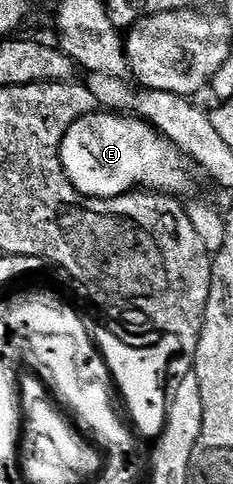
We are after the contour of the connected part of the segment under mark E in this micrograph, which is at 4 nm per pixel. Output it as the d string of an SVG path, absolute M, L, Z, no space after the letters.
M119 112L87 114L85 118L80 118L74 124L70 124L70 128L64 134L62 148L60 149L60 163L70 180L70 184L74 184L74 188L78 192L85 194L88 198L117 198L123 194L135 191L137 188L147 188L152 192L172 192L172 189L180 190L184 186L184 178L182 175L176 174L176 158L178 159L178 151L167 138L161 136L147 122L140 118L136 116L125 116Z

